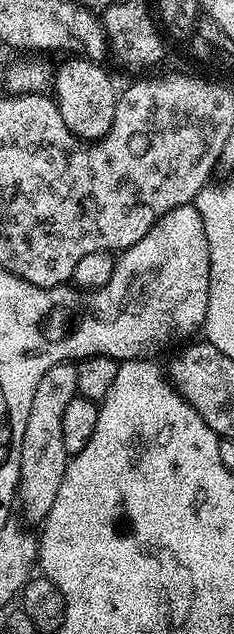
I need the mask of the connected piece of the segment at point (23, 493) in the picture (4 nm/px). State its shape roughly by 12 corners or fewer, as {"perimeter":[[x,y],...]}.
{"perimeter":[[75,364],[45,370],[21,438],[17,504],[42,525],[69,457]]}

